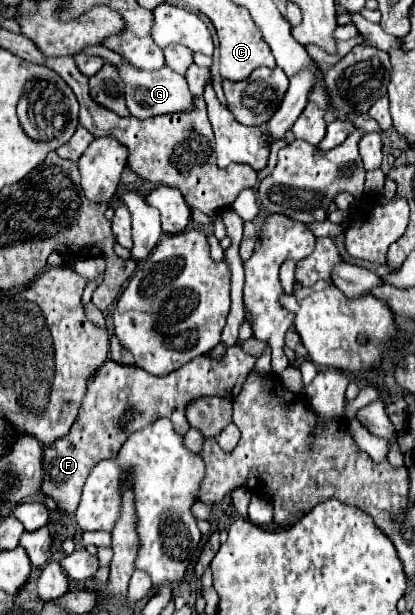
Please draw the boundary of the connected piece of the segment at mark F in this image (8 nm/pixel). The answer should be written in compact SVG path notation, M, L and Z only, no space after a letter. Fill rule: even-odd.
M239 345L229 347L221 361L211 361L203 355L163 377L155 377L135 365L121 365L107 359L105 367L101 367L95 373L93 381L89 383L87 405L79 409L77 421L73 423L71 431L53 445L43 449L41 491L53 497L59 511L59 517L53 517L51 525L55 525L57 521L63 523L65 515L75 513L79 497L83 493L83 485L93 465L97 465L99 459L115 457L125 439L129 437L129 421L127 423L121 421L125 419L127 409L133 411L131 421L143 421L143 427L161 417L169 417L175 425L175 431L187 433L189 423L185 419L185 405L195 397L207 397L207 395L235 399L243 387L243 381L247 379L247 373L251 373L253 367L255 367L255 357L243 353Z

